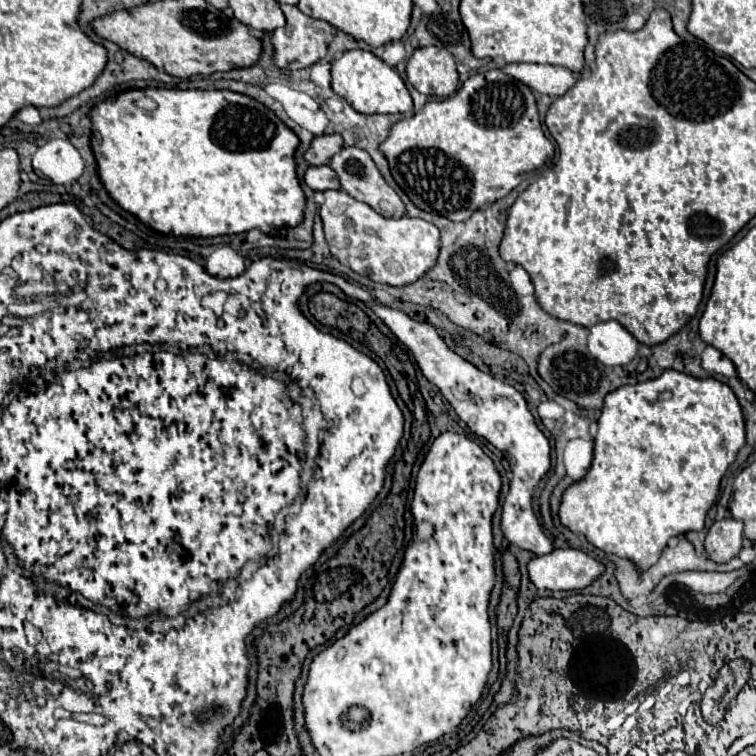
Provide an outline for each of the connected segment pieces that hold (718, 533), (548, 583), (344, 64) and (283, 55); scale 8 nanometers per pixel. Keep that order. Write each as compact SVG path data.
M737 519L715 521L705 539L705 549L715 563L727 563L741 551L743 541L743 523Z
M555 549L529 563L529 577L539 589L585 589L605 573L605 565L577 549Z
M351 49L341 53L337 59L331 61L331 75L333 75L333 91L343 97L355 111L363 115L375 115L375 113L411 113L413 111L413 99L409 95L407 85L397 75L393 67L389 67L385 61L381 61L371 51Z
M281 5L281 11L285 15L287 23L285 23L285 27L279 27L271 33L271 39L273 39L273 45L275 45L275 63L277 63L277 67L295 71L295 69L311 67L313 63L321 61L327 55L329 43L335 37L335 27L331 27L325 21L319 21L315 17L309 17L309 15L301 13L299 7L293 7L293 5Z

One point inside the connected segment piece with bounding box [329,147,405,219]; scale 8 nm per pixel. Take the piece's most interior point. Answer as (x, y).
(359, 177)

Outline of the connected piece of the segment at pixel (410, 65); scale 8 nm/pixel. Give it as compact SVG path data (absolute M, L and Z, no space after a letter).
M419 47L407 61L407 79L423 95L447 97L459 85L455 59L443 47Z

